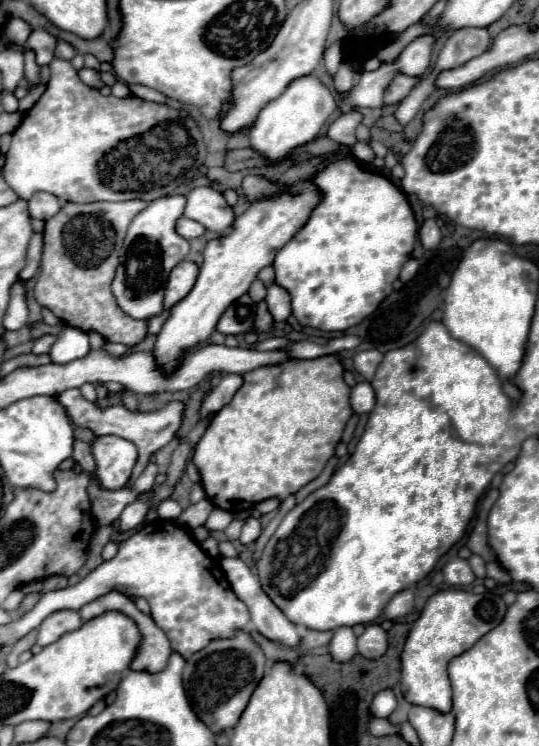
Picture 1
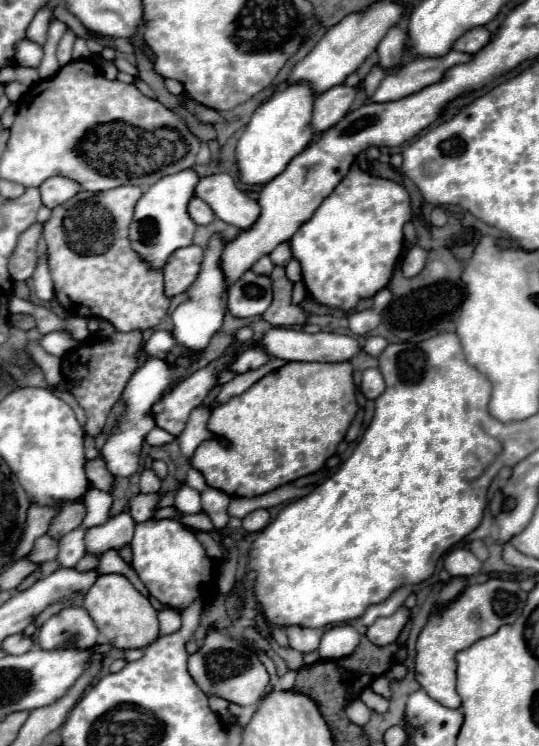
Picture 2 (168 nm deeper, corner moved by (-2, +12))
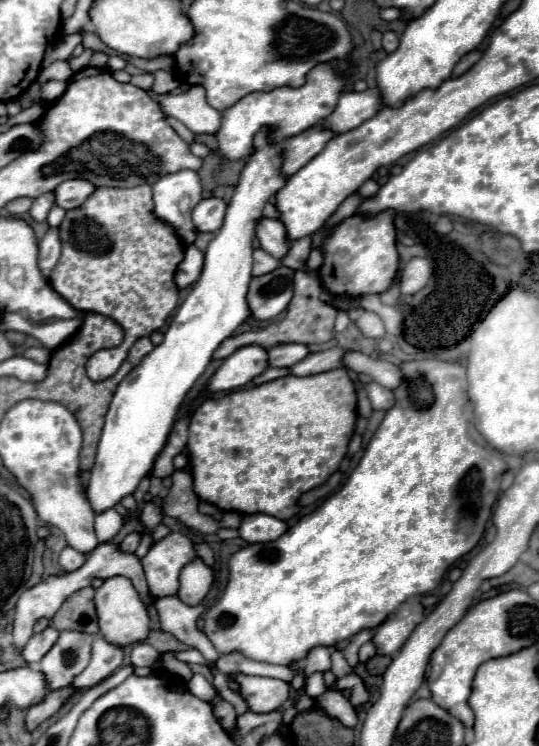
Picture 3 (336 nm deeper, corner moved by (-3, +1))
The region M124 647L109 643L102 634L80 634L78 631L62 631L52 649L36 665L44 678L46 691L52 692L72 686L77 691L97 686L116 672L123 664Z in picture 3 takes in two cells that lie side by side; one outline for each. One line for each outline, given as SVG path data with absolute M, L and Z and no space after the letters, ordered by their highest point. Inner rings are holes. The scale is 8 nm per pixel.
M62 631L52 649L36 665L44 678L46 691L72 686L89 664L94 635Z
M102 634L94 636L89 664L80 675L77 675L72 687L81 691L97 686L98 683L107 679L122 666L124 661L123 650L124 647L109 643Z

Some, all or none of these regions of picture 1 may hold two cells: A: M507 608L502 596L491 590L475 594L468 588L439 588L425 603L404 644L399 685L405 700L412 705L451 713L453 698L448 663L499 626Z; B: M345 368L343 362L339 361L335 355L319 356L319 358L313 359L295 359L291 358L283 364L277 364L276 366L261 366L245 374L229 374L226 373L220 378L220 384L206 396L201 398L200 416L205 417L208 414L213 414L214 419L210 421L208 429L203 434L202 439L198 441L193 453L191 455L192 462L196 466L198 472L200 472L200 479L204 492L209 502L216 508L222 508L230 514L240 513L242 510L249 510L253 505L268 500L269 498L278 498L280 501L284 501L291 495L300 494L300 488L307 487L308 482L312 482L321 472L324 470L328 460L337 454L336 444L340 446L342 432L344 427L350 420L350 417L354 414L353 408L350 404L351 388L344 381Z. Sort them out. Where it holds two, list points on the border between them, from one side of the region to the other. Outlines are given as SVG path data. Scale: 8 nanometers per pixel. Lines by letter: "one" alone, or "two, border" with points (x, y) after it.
A: one
B: two, border (243, 374), (243, 381), (240, 387), (233, 394), (229, 402), (215, 413)

